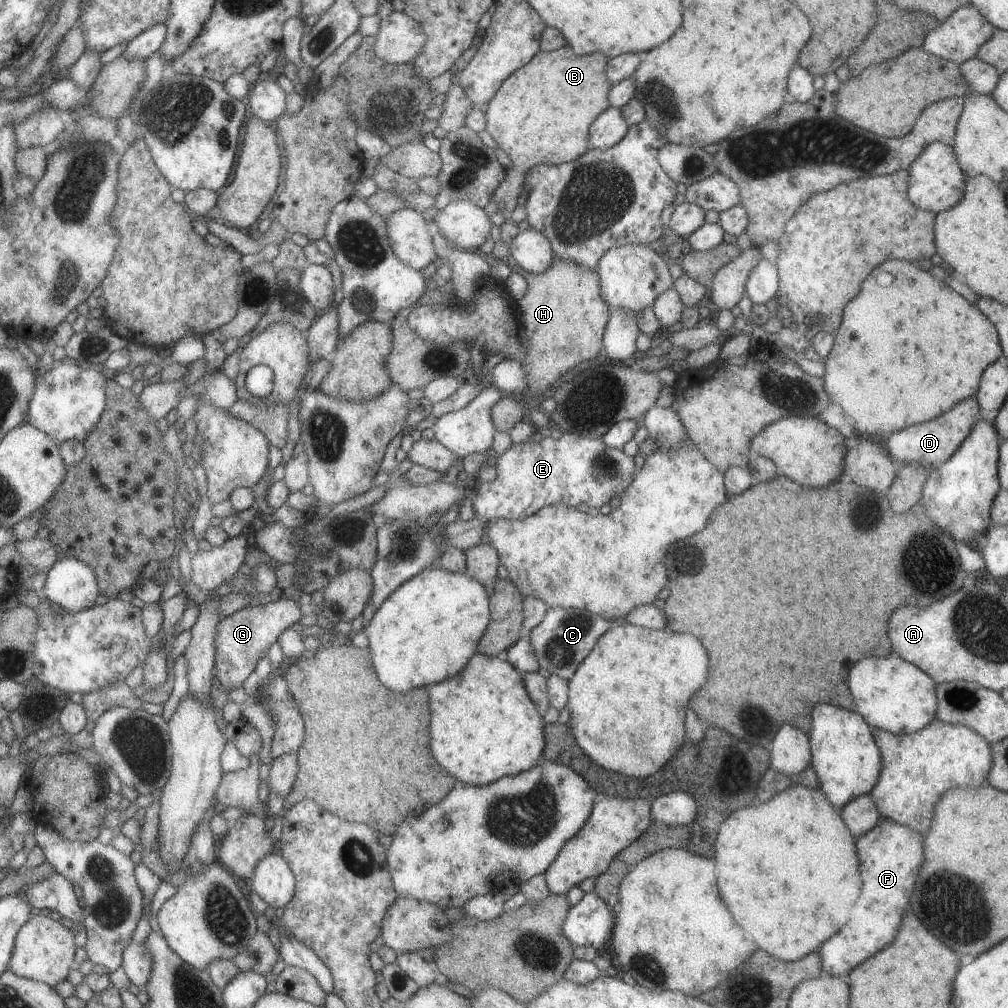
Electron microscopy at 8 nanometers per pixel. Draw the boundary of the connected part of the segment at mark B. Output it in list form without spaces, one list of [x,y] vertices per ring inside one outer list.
[[[569,45],[557,50],[541,51],[533,55],[525,66],[520,66],[501,83],[493,98],[487,103],[486,132],[511,160],[512,167],[506,170],[503,180],[495,189],[492,201],[503,213],[509,213],[516,205],[517,194],[524,184],[524,174],[537,165],[556,165],[575,160],[588,148],[588,128],[607,107],[611,84],[605,76],[607,57],[601,53],[577,56]]]

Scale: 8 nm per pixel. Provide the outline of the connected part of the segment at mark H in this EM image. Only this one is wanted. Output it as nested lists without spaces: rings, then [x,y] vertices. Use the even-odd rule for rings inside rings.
[[[553,258],[545,272],[538,275],[526,272],[523,276],[527,290],[525,296],[515,302],[515,308],[524,330],[524,357],[520,365],[525,373],[525,386],[520,393],[504,394],[491,407],[490,417],[496,431],[511,430],[517,422],[525,418],[529,412],[527,408],[535,403],[534,399],[543,394],[547,388],[551,388],[551,384],[558,380],[561,374],[579,364],[581,360],[593,360],[599,352],[602,352],[601,338],[609,318],[609,307],[602,301],[596,271],[581,268],[567,259]]]

